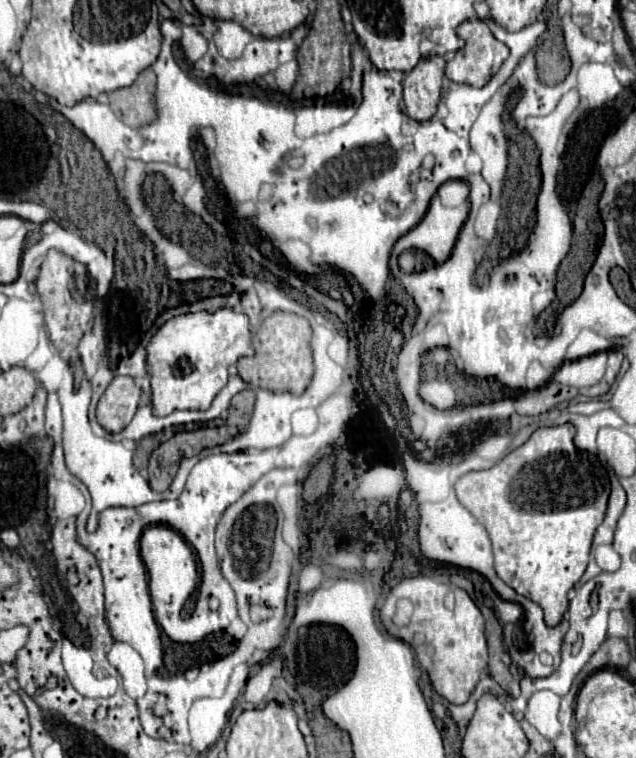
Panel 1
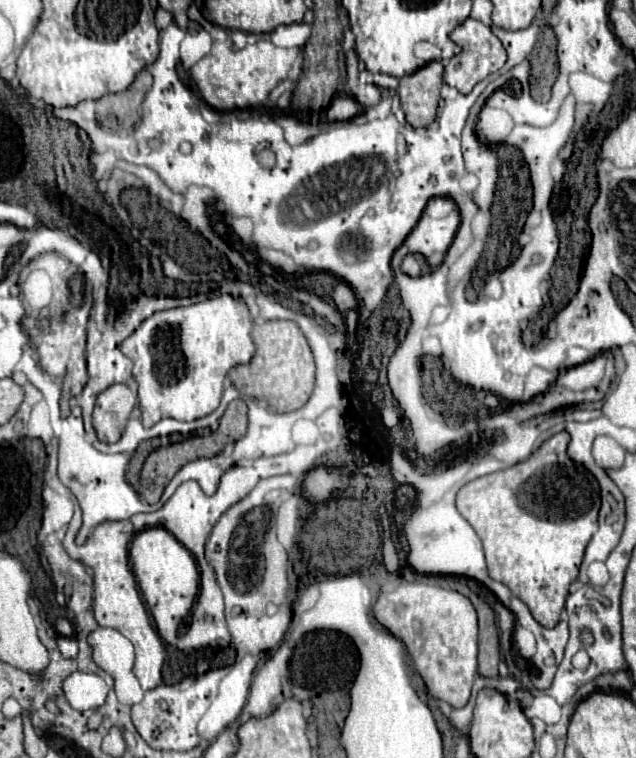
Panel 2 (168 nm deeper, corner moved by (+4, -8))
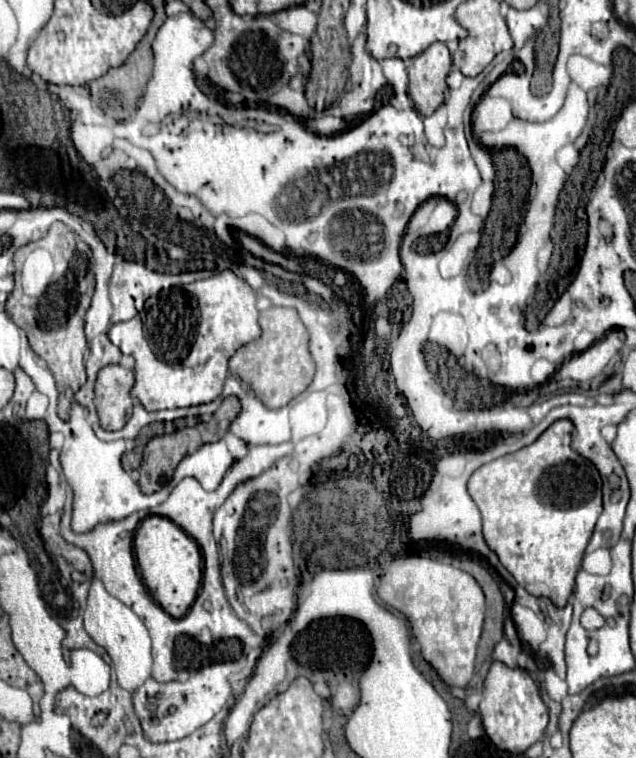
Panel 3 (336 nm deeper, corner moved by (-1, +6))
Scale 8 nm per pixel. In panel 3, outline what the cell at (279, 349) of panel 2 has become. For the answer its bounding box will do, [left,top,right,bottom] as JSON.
[229,306,315,408]

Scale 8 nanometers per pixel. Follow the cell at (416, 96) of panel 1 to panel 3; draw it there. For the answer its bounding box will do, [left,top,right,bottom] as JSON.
[409,42,451,116]

